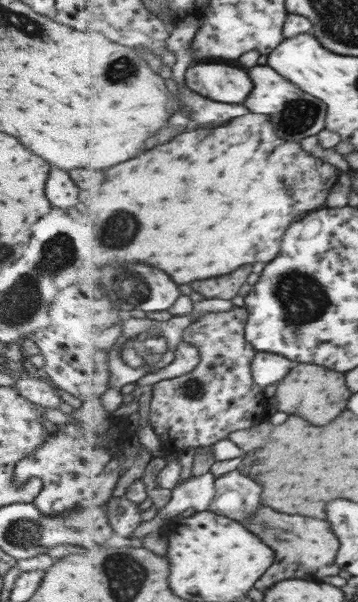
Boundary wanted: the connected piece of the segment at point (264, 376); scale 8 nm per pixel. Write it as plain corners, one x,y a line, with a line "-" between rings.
259,351
254,361
254,379
263,387
281,382
297,364
281,354

